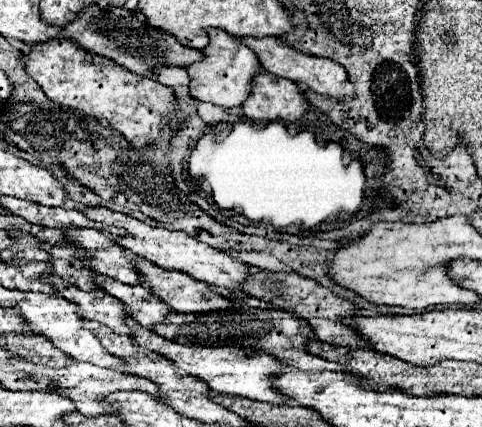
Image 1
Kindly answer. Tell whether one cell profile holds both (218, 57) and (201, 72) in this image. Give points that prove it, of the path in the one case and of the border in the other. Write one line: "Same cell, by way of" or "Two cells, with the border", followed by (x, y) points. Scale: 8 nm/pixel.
Same cell, by way of (212, 67)

